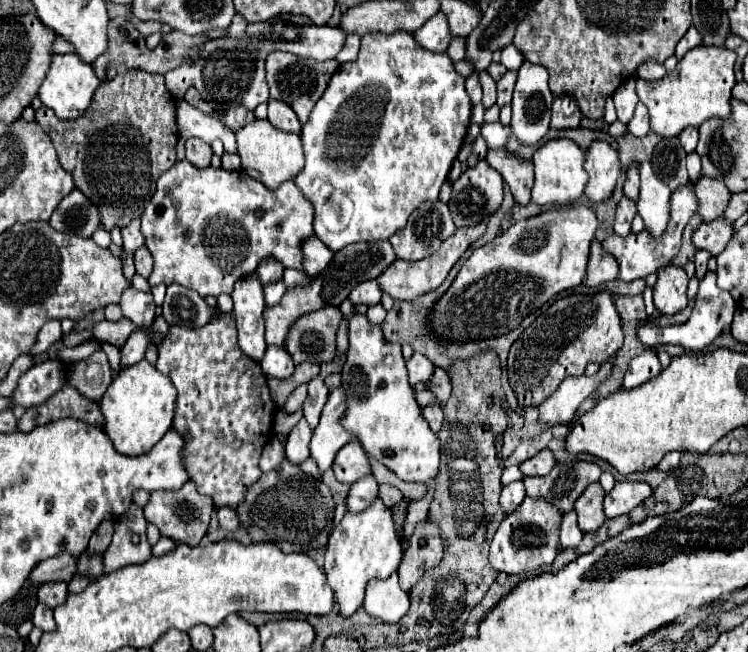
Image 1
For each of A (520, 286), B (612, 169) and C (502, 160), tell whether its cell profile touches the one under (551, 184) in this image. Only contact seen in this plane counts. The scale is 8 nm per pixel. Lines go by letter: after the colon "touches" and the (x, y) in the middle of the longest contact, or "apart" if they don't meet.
A: touches (561, 205)
B: touches (585, 172)
C: touches (533, 179)

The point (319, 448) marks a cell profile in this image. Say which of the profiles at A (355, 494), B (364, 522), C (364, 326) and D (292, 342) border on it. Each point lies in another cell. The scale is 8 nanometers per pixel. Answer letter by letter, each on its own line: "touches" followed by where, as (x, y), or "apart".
A: apart
B: apart
C: touches (345, 413)
D: apart

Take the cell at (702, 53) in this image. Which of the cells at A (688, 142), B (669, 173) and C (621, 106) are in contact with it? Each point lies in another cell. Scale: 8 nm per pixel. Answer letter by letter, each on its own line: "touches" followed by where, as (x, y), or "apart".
A: touches (685, 128)
B: touches (668, 137)
C: touches (635, 90)

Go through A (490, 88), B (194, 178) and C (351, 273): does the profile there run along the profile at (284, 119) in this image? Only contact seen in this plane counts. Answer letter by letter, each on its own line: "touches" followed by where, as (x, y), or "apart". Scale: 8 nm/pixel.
A: apart
B: apart
C: apart

